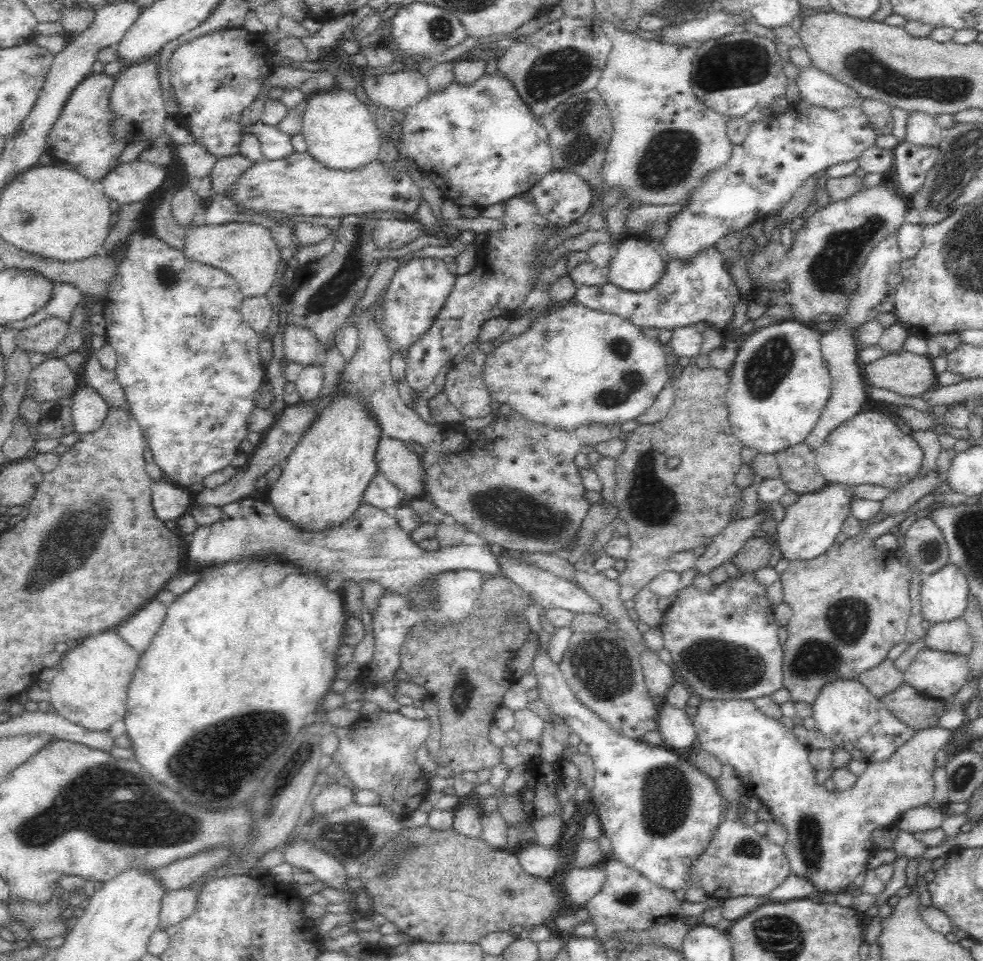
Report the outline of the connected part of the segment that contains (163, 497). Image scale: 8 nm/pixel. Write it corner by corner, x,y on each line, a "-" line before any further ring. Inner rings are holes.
165,478
151,484
151,501
155,515
164,523
190,511
190,492

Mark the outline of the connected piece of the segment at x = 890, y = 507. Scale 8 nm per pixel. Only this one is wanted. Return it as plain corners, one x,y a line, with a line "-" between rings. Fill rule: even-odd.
938,469
926,473
923,477
916,476
914,479
892,491
884,500
881,500
881,511
886,516
892,516
904,512
912,504
924,495
935,491
943,477
938,476

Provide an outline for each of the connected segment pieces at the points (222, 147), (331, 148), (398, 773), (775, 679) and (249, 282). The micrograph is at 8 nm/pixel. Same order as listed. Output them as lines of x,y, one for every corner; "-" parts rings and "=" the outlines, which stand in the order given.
243,28
224,29
199,36
190,42
180,44
171,54
168,63
170,83
174,87
176,100
186,118
187,131
196,139
195,144
204,145
208,153
216,157
239,154
243,136
240,118
242,112
255,102
261,84
272,72
275,66
272,55
270,49
264,45
261,34
=
333,87
308,96
301,132
308,145
307,154
328,169
357,170
378,161
381,147
378,127
366,104
351,91
=
381,708
363,716
352,726
337,726
333,733
338,737
332,763
345,772
358,790
368,789
379,794
382,807
404,820
426,800
434,783
424,774
416,761
418,750
430,734
430,722
410,719
399,711
386,712
=
742,573
742,577
739,579
728,579
726,582
722,582
720,585
714,585
714,589
711,591
700,591
696,589
692,584
677,590
677,596
674,601
671,602
668,610
664,613
662,622
660,622
660,631
664,638
664,646
668,652
672,655
673,667
676,670
676,674
684,679
684,682
691,687
691,691
696,696
701,697
702,700
709,699
733,699
733,700
752,700
763,696
771,696
774,692
780,690
784,686
784,672
783,672
783,646
781,646
778,638
778,626
775,622
773,614
773,608
768,601
768,595
766,594
767,587
756,581
753,573
=
236,221
186,228
183,253
192,262
210,265
226,272
238,282
245,297
265,295
272,288
281,261
280,248
269,228

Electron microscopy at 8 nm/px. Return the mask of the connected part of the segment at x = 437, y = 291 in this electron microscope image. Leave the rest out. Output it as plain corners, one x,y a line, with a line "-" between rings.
436,257
411,259
402,268
396,270
382,302
384,307
382,332
392,354
398,351
402,359
407,359
410,345
432,326
446,297
454,288
456,278
458,276
448,271
446,262

